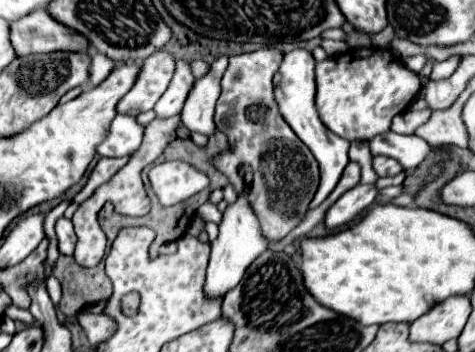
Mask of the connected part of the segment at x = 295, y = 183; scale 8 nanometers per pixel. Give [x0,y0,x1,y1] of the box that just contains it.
[214,47,318,241]

